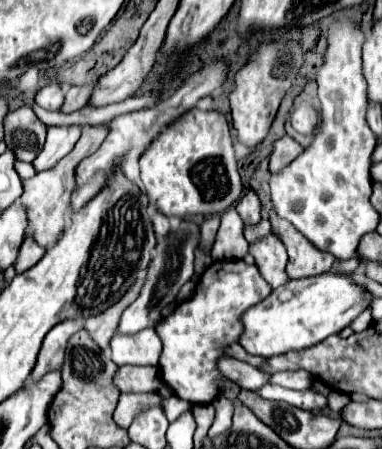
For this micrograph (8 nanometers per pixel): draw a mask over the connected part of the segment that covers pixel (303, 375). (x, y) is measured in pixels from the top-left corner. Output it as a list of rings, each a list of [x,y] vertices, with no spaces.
[[[285,370],[285,372],[273,374],[271,382],[291,390],[309,390],[313,384],[313,376],[307,370]]]

